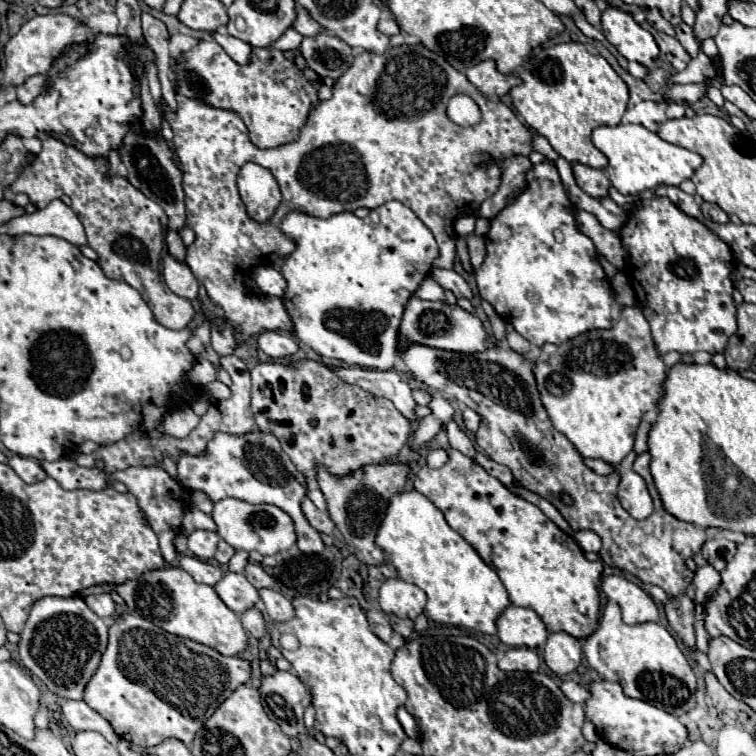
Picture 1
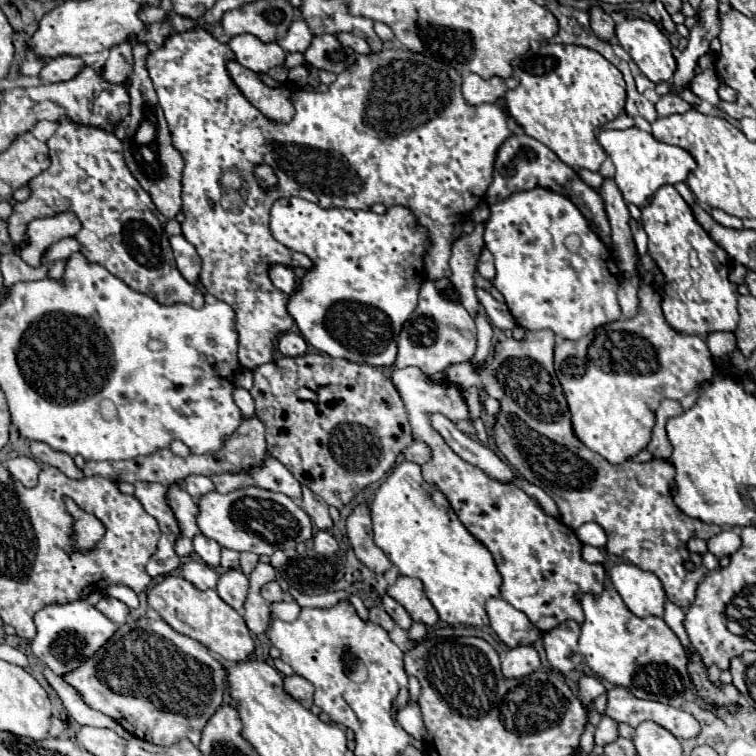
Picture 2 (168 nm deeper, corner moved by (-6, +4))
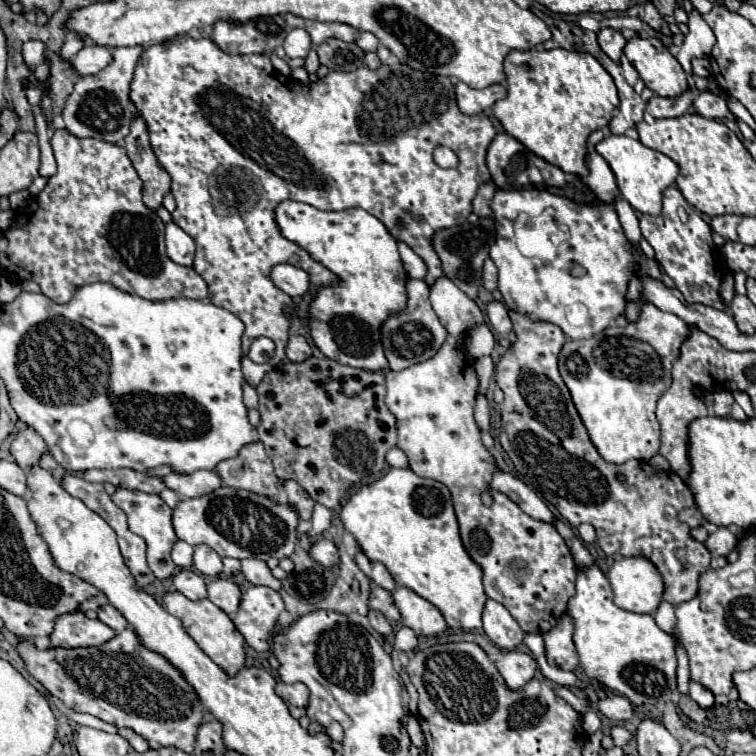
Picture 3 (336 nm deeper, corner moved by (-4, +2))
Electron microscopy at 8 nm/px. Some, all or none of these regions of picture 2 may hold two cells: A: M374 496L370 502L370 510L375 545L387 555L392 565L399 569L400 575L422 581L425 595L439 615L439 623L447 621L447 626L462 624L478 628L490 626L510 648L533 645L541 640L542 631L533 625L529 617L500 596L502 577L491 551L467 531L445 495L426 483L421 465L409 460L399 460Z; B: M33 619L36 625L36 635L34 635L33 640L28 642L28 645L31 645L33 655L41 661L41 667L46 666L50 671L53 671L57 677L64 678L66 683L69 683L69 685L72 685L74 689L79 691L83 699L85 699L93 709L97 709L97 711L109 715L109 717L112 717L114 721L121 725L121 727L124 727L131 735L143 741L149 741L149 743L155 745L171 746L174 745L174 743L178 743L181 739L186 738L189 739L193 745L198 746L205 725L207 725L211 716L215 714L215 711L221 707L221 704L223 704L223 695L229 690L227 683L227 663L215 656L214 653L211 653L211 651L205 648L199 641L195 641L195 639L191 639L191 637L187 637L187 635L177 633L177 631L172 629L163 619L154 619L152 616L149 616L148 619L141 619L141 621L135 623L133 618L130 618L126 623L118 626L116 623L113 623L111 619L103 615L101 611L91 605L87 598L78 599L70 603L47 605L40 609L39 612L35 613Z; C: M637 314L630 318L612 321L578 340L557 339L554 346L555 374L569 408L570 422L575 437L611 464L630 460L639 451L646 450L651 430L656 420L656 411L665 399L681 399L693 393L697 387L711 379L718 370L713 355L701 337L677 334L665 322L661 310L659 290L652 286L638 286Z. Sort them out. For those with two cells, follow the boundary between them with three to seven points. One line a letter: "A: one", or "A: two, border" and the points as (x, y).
A: two, border (499, 596), (492, 597), (484, 607), (490, 625)
B: two, border (118, 626), (99, 650), (64, 677)
C: one

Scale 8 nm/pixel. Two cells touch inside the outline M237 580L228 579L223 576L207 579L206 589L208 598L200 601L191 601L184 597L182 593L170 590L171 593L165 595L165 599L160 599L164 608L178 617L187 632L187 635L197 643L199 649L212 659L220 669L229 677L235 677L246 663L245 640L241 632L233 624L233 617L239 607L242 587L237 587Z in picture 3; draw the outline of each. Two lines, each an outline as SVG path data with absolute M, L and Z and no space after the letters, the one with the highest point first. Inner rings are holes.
M223 576L207 579L206 582L209 601L230 617L235 615L239 607L240 594L243 592L242 587L239 589L235 582L238 581Z
M170 590L171 593L165 595L165 599L160 599L164 608L178 617L187 632L187 635L197 643L199 649L212 659L220 669L229 677L235 677L246 663L245 640L241 632L233 624L233 620L217 605L212 604L209 598L200 601L191 601L184 597L182 593Z

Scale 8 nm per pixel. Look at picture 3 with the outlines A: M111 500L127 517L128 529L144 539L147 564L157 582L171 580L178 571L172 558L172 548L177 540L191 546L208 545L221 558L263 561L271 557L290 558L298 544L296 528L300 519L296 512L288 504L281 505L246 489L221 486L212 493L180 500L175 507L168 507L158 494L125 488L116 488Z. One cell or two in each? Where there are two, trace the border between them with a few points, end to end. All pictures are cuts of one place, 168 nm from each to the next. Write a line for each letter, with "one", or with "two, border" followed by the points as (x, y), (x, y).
A: two, border (172, 507), (171, 528), (178, 539)

